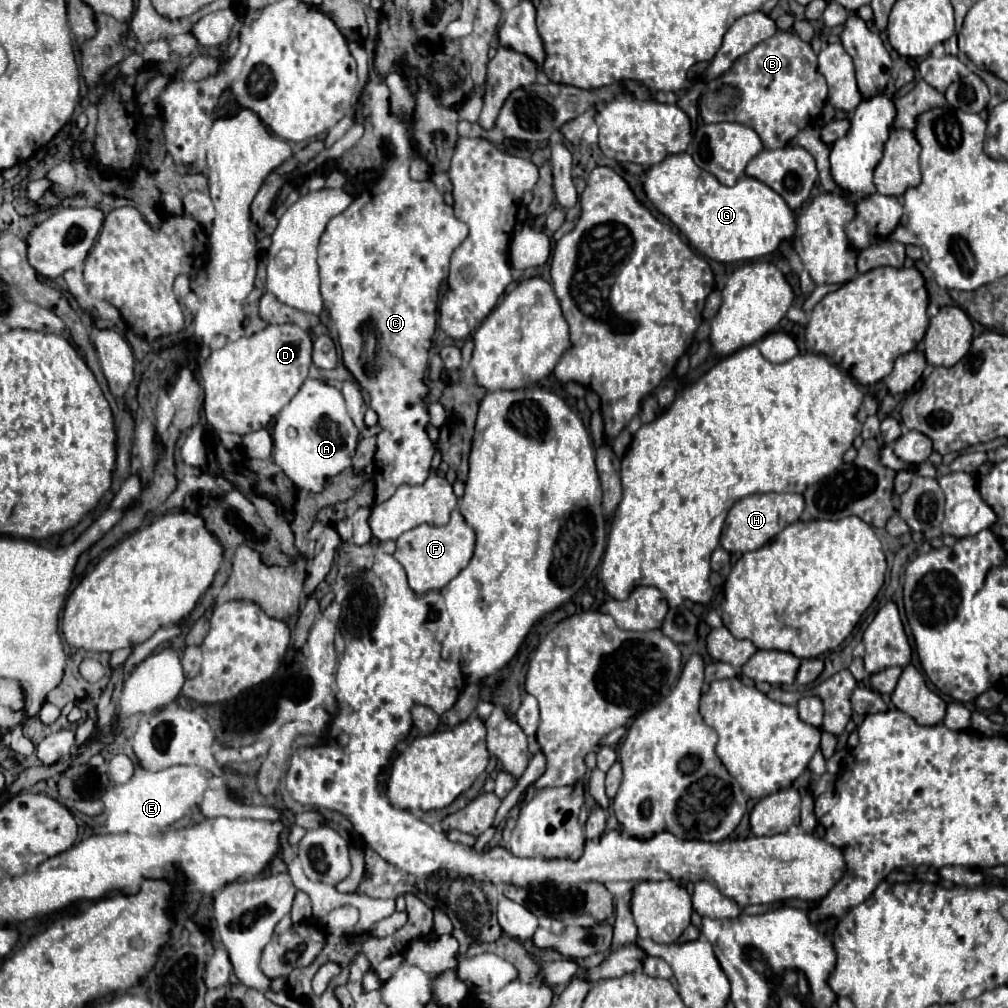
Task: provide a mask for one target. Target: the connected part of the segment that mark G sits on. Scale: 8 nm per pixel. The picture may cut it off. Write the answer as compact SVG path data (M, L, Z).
M686 153L672 155L664 163L648 167L644 179L644 191L648 199L654 203L654 207L684 233L684 237L694 249L720 263L738 263L738 261L772 257L782 243L790 243L796 235L796 219L792 215L792 209L774 189L770 189L762 181L756 181L754 177L742 177L736 181L736 185L726 187L720 181L716 181L712 173L700 169Z

